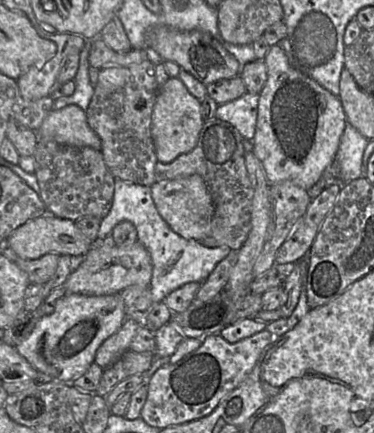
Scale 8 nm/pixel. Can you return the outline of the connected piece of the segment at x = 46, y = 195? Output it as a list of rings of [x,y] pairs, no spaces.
[[[39,139],[34,159],[34,174],[38,180],[40,197],[46,206],[47,214],[74,222],[85,216],[102,219],[108,214],[113,202],[115,181],[101,151]]]

